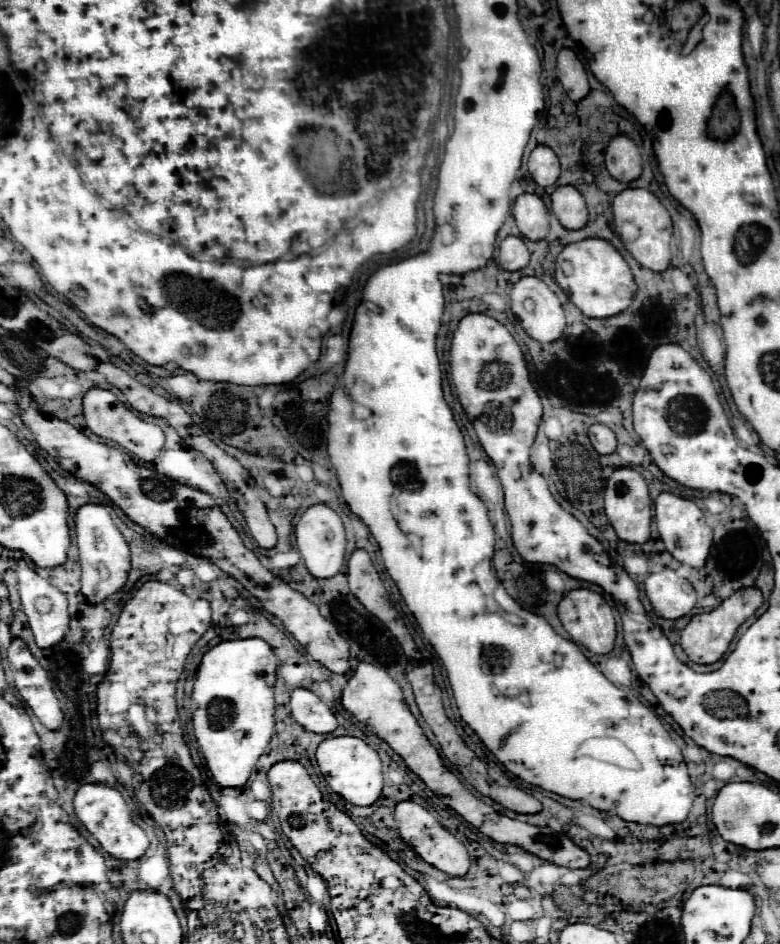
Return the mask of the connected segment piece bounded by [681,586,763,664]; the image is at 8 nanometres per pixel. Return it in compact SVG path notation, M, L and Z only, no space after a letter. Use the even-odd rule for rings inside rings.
M755 586L741 588L739 592L731 594L719 608L705 612L705 614L695 614L691 618L691 622L685 626L685 630L681 632L681 648L685 650L689 660L693 660L697 664L713 664L713 662L721 660L723 654L727 652L737 628L747 618L751 618L761 604L763 604L763 594L759 588L755 588Z

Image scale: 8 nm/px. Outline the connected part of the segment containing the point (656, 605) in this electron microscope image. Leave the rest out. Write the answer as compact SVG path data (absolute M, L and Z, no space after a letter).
M663 568L649 574L645 580L645 592L651 600L653 610L669 620L691 616L691 610L697 606L697 590L689 580L677 576L675 570Z

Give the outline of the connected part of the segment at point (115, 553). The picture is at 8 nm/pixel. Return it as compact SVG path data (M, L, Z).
M85 504L79 508L75 518L77 546L79 546L79 564L81 564L81 594L89 604L101 604L111 594L119 592L131 570L131 552L121 534L113 524L113 518L103 504Z

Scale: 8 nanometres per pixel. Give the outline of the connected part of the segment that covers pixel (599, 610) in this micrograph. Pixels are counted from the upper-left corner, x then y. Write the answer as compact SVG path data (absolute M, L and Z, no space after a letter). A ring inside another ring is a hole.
M577 588L571 590L563 596L563 600L559 602L559 620L565 626L565 630L569 632L573 642L583 644L587 650L595 652L595 654L607 654L613 650L615 646L615 616L611 606L605 602L605 598L599 592L587 590L587 588Z

